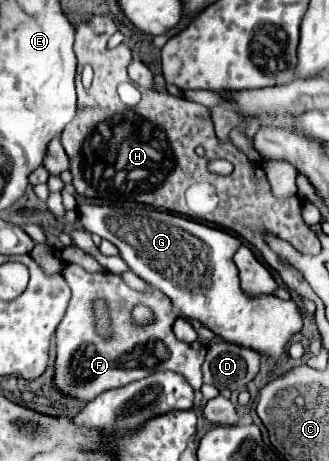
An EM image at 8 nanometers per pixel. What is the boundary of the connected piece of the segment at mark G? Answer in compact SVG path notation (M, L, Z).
M79 203L79 221L81 225L89 231L99 235L101 239L111 241L123 261L131 267L135 275L151 283L155 289L163 291L173 307L177 307L183 315L193 317L207 325L215 335L235 343L243 345L261 353L267 353L271 357L281 355L291 339L291 335L299 333L303 327L303 317L295 301L281 301L275 295L259 295L259 297L249 297L241 285L239 285L239 275L235 271L233 263L233 253L239 249L241 241L233 237L227 231L221 231L217 227L209 227L205 223L173 215L167 211L157 211L151 207L137 207L137 209L125 209L125 207L109 207L109 205L91 205L91 203Z

